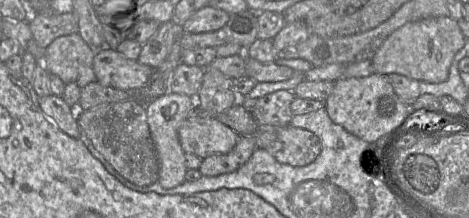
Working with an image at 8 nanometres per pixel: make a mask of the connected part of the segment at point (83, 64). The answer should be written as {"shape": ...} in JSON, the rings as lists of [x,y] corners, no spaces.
{"shape":[[[77,32],[52,41],[45,49],[43,63],[50,74],[58,76],[65,84],[75,83],[84,88],[96,81],[94,53]]]}

